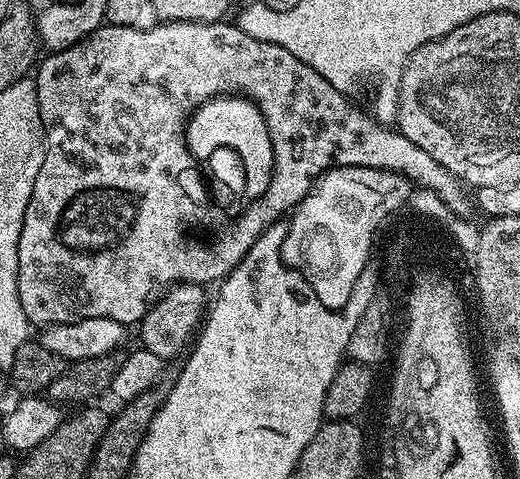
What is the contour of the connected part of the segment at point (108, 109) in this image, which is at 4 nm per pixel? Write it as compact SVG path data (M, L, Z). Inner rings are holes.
M159 21L149 29L104 25L69 49L50 52L46 56L48 59L38 64L33 78L39 116L46 128L47 148L41 173L37 173L37 181L33 181L33 193L25 209L17 249L17 293L28 324L35 326L36 323L36 328L42 329L54 323L109 317L124 325L135 325L180 279L200 285L226 279L241 262L239 255L227 251L227 263L217 254L209 259L187 255L187 247L183 244L183 219L199 215L203 207L180 207L180 203L193 178L191 170L196 159L187 148L187 121L203 103L232 93L256 103L267 127L275 127L275 135L339 135L343 147L331 143L331 155L335 155L335 159L359 159L361 167L402 175L416 188L435 191L444 208L452 211L455 217L467 217L473 211L472 196L464 190L460 180L433 161L425 149L413 145L413 141L380 123L368 112L367 116L347 103L348 96L344 92L333 89L317 69L293 57L289 49L269 41L257 41L234 22L227 22ZM347 139L351 139L355 147L347 147Z

